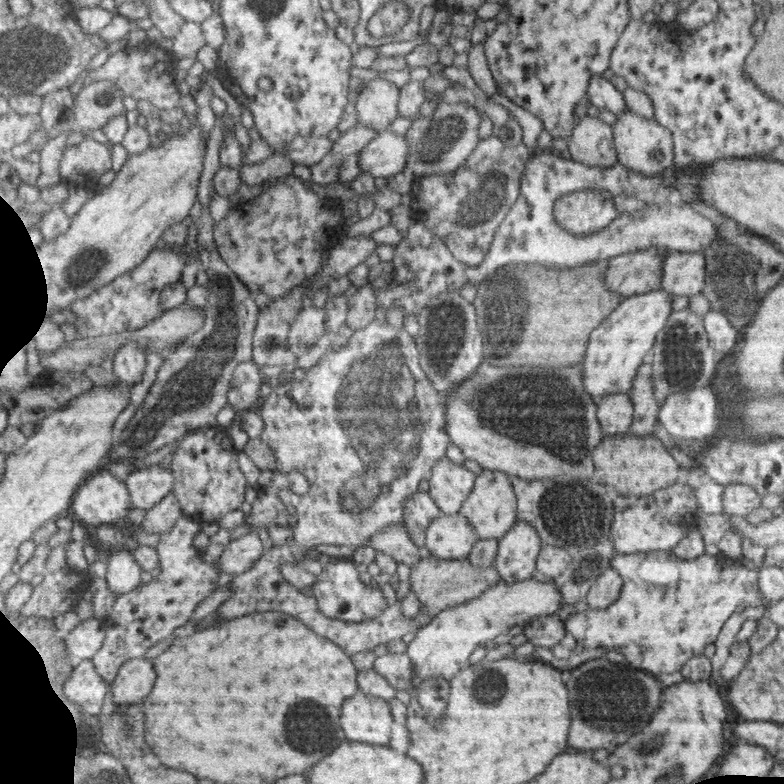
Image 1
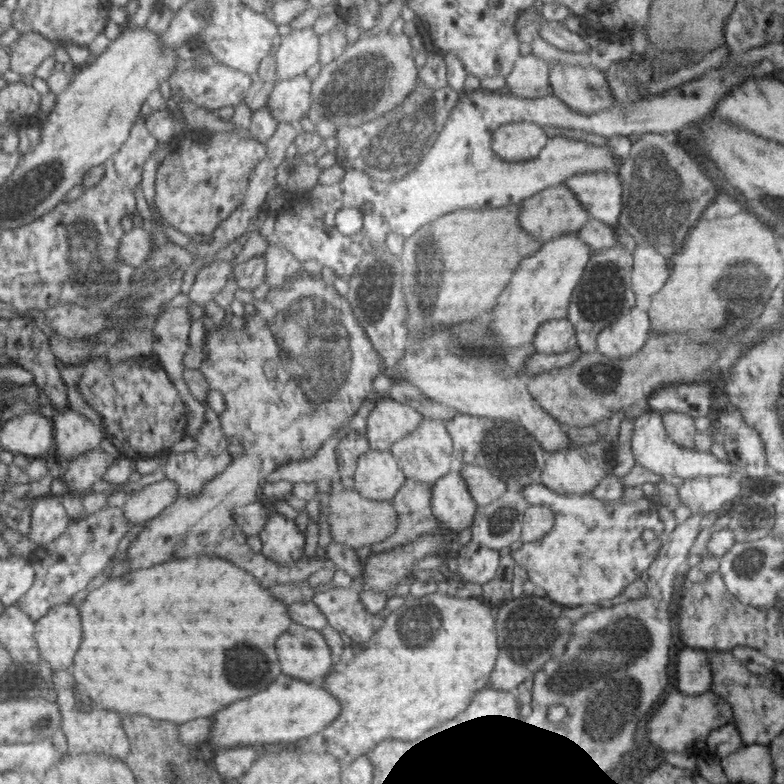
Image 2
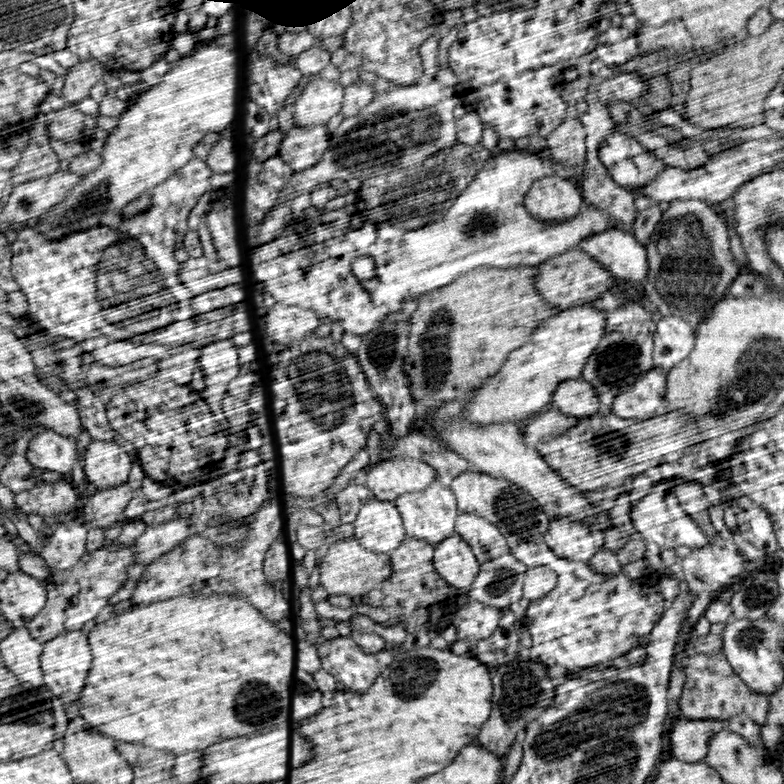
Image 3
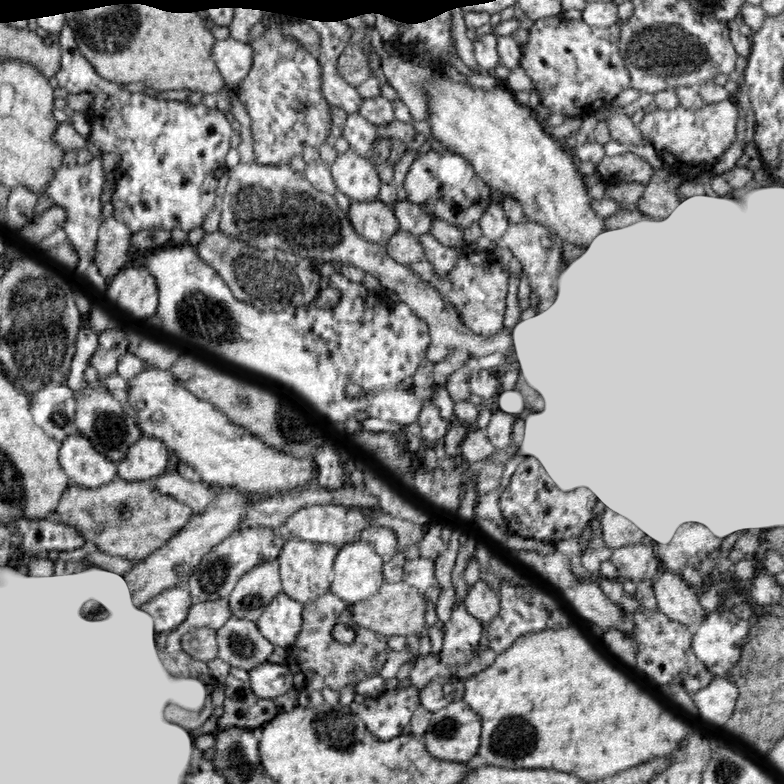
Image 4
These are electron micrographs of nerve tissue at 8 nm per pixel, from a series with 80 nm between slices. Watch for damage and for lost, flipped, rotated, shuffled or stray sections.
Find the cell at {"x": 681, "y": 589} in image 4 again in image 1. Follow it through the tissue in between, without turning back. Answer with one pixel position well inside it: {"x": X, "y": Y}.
{"x": 123, "y": 575}

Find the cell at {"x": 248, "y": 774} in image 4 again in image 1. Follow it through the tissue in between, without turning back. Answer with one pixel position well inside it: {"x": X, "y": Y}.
{"x": 608, "y": 703}

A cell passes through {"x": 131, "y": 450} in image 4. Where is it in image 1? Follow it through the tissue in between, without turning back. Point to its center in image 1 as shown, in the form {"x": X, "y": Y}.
{"x": 614, "y": 414}

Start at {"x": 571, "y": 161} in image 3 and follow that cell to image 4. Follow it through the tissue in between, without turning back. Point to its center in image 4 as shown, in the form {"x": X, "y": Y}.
{"x": 112, "y": 250}

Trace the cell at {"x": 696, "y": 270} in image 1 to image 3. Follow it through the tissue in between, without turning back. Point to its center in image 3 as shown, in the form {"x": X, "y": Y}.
{"x": 617, "y": 250}

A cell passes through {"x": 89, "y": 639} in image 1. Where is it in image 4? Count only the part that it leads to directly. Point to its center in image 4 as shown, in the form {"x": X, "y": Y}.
{"x": 720, "y": 638}

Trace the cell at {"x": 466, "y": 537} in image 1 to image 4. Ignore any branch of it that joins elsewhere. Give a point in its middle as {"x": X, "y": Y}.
{"x": 358, "y": 574}

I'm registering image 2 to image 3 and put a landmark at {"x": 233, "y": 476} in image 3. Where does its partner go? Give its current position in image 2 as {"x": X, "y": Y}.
{"x": 199, "y": 444}

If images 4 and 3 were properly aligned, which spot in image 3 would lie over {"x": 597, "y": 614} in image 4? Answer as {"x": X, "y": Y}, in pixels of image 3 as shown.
{"x": 136, "y": 558}

